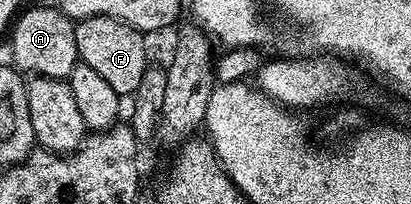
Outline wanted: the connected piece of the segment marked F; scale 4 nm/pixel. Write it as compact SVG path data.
M94 17L78 22L75 27L79 60L84 65L93 67L113 91L121 95L133 95L141 87L141 79L149 68L147 45L144 34L124 21L112 17Z

